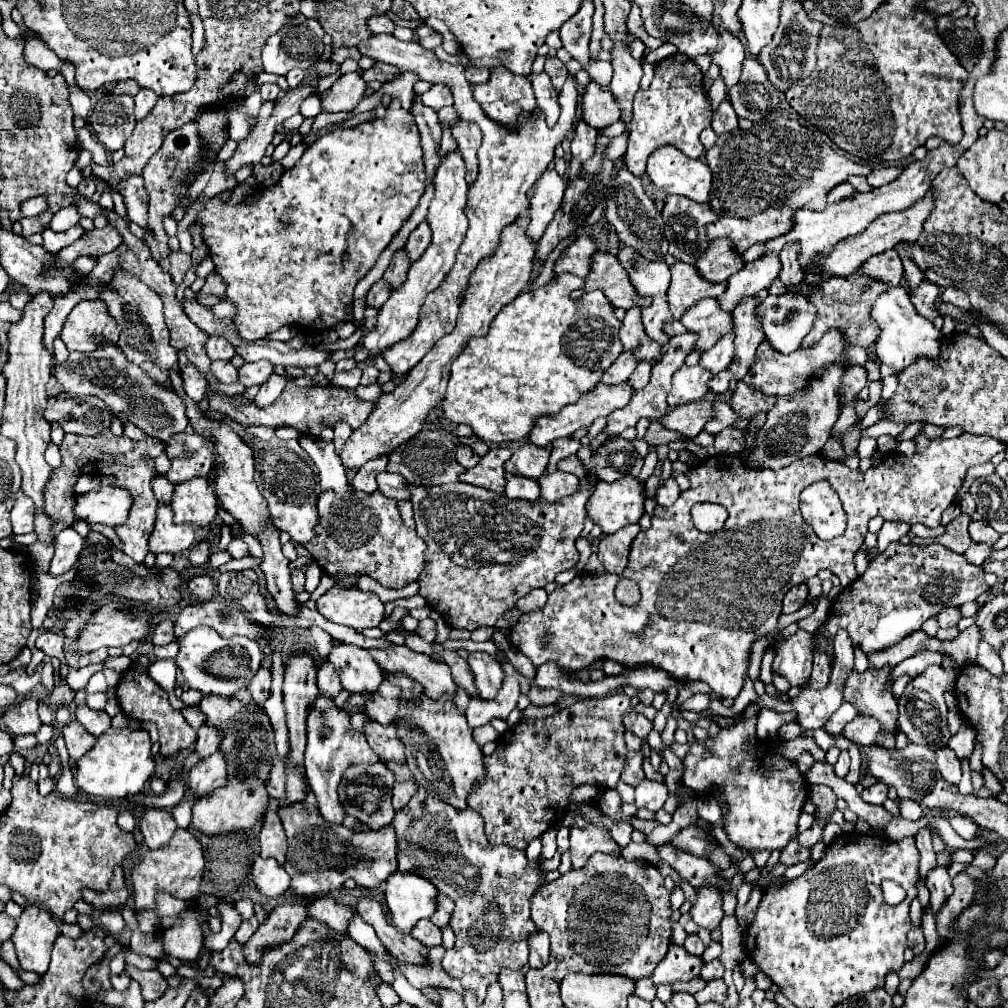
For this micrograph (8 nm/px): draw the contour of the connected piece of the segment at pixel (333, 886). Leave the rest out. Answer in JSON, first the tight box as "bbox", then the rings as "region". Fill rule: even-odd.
{"bbox":[279,791,397,897],"region":[[[309,791],[307,799],[299,805],[279,809],[283,829],[289,839],[289,849],[303,849],[305,865],[311,865],[305,873],[291,879],[291,889],[299,897],[327,895],[343,887],[343,881],[349,877],[363,889],[377,889],[389,875],[397,871],[397,837],[395,827],[387,825],[377,831],[353,831],[343,825],[327,823],[315,803],[315,795]],[[307,843],[309,847],[301,847]]]}

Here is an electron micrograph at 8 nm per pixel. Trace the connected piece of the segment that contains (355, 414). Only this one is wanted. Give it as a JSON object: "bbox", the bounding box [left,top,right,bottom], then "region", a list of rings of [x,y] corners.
{"bbox":[207,375,373,435],"region":[[[291,375],[287,377],[287,385],[279,395],[279,399],[275,401],[275,405],[267,405],[263,409],[259,409],[253,401],[249,401],[243,407],[235,407],[233,397],[213,393],[209,381],[207,381],[207,401],[209,401],[211,411],[219,411],[219,413],[227,415],[229,419],[233,419],[233,421],[237,421],[237,423],[241,423],[245,427],[251,427],[251,425],[279,427],[281,423],[285,423],[285,425],[289,423],[291,427],[295,427],[297,431],[301,431],[305,435],[321,435],[321,431],[325,427],[333,427],[337,419],[345,419],[353,427],[359,427],[369,417],[369,413],[373,409],[373,403],[357,399],[353,389],[343,389],[343,387],[333,387],[333,385],[325,385],[325,389],[321,389],[319,385],[315,385],[315,387],[297,387],[293,383]]]}

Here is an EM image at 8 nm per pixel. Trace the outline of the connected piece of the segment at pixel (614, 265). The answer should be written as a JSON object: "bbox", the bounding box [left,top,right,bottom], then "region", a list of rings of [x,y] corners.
{"bbox":[585,251,651,309],"region":[[[597,251],[591,257],[591,271],[585,277],[585,291],[601,289],[613,307],[631,309],[633,305],[647,307],[651,305],[649,297],[639,297],[631,285],[627,273],[619,265],[617,257],[611,253]]]}

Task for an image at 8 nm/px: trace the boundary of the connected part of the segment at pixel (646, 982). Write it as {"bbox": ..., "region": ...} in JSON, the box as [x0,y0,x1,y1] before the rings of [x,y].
{"bbox":[635,977,655,1001],"region":[[[641,977],[637,981],[635,993],[637,993],[637,997],[643,997],[645,1001],[653,1001],[655,999],[655,983],[651,981],[651,977]]]}

